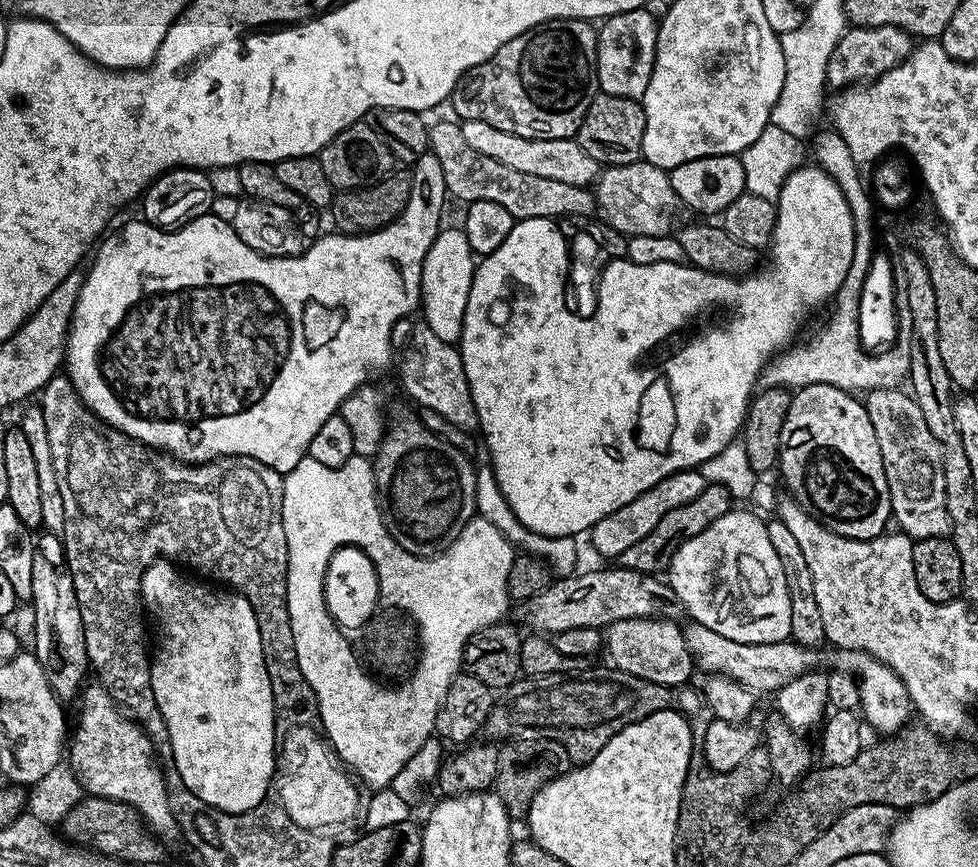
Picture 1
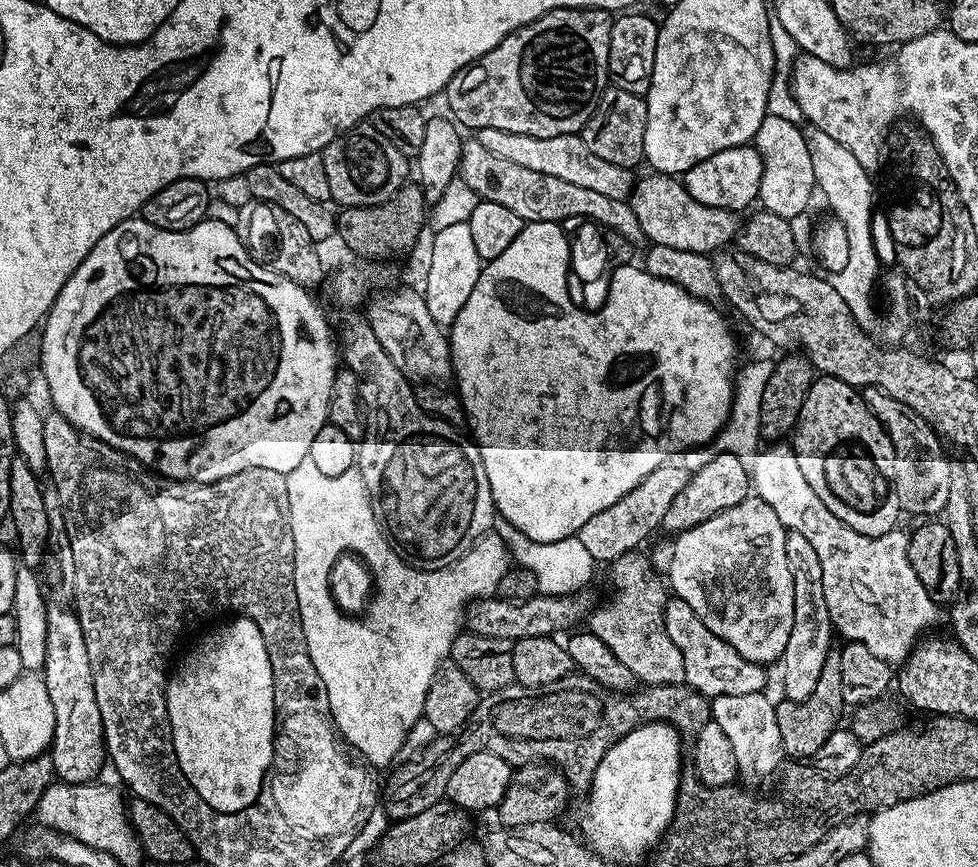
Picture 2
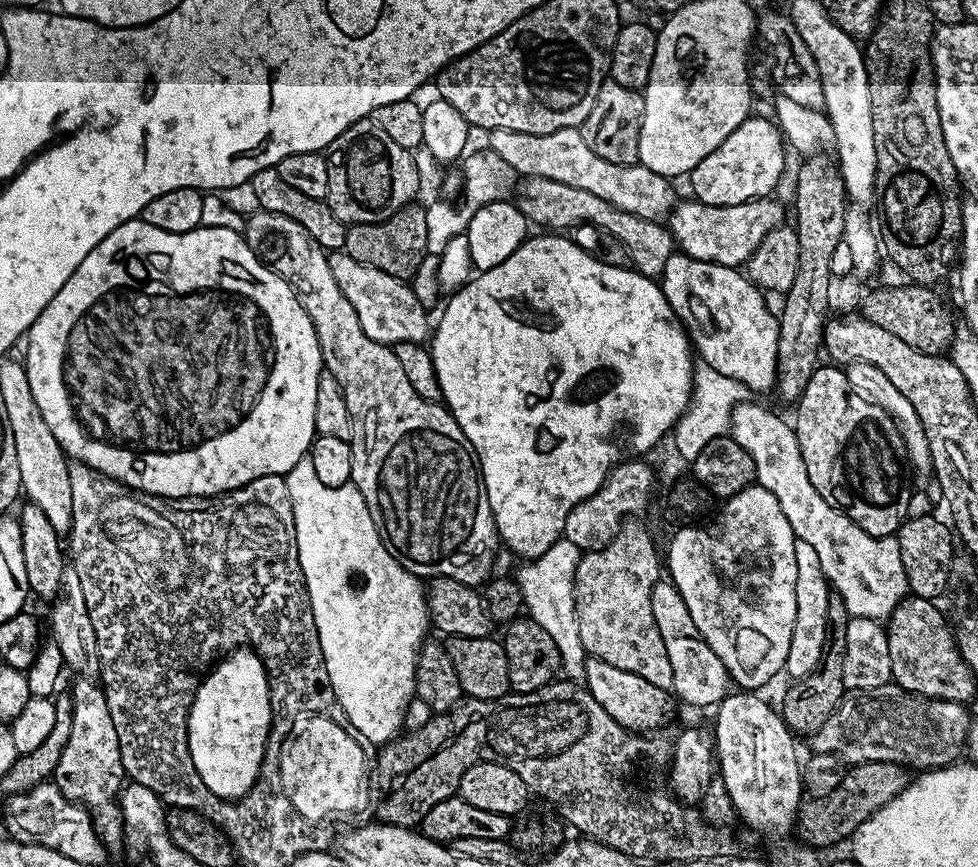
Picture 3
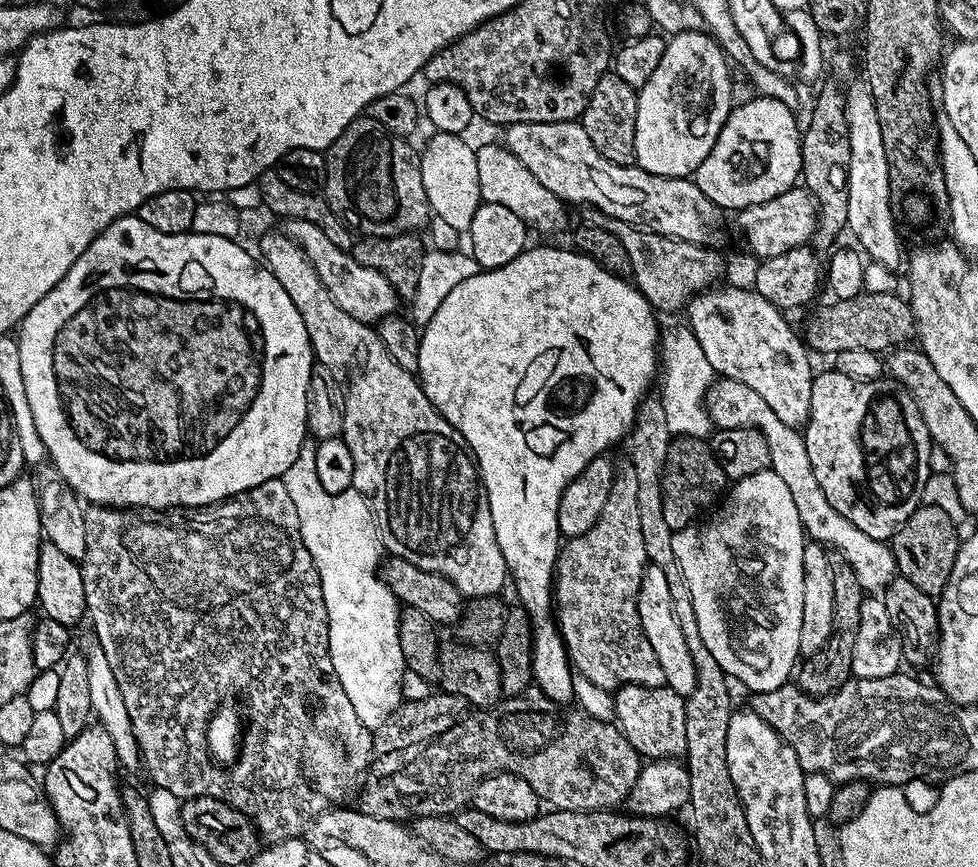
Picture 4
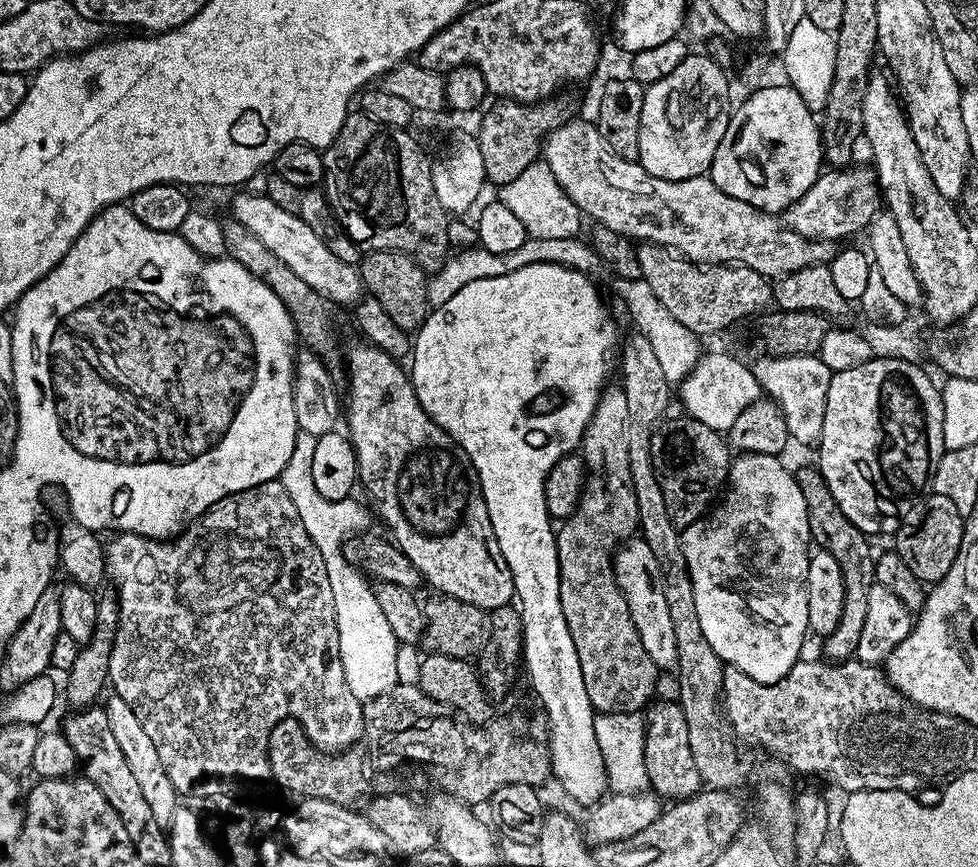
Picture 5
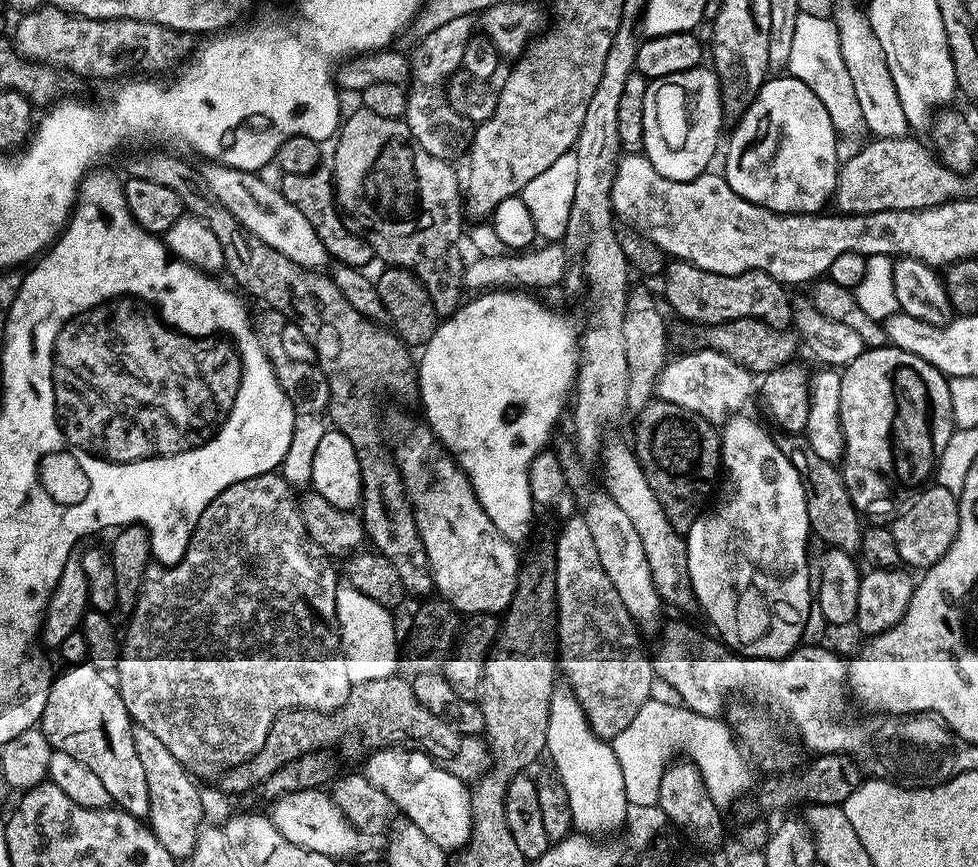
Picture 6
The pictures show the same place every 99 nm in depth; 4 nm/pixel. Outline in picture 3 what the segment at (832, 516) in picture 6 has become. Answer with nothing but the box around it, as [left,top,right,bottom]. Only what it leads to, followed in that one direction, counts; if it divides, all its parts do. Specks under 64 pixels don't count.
[782,594,849,734]

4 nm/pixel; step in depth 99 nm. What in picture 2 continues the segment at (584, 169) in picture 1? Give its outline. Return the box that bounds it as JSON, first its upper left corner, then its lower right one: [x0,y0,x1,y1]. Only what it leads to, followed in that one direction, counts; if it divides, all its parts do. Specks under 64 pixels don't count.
[474,128,633,200]

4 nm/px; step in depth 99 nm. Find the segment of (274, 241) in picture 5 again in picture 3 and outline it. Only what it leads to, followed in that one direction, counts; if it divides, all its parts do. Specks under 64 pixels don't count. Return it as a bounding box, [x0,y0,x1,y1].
[328,250,430,346]

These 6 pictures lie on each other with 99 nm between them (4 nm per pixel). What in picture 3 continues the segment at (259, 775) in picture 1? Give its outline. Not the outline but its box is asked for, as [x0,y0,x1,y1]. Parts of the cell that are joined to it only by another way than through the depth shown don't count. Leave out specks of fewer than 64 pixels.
[188,646,273,801]

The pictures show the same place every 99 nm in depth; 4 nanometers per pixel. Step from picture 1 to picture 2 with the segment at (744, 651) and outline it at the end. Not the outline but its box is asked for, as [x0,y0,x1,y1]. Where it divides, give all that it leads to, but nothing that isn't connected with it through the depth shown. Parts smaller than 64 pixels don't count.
[664,598,767,698]

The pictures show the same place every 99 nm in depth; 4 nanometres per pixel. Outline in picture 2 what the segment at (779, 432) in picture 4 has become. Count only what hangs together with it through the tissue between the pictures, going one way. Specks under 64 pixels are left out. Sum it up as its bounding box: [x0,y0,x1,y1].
[750,442,942,666]

